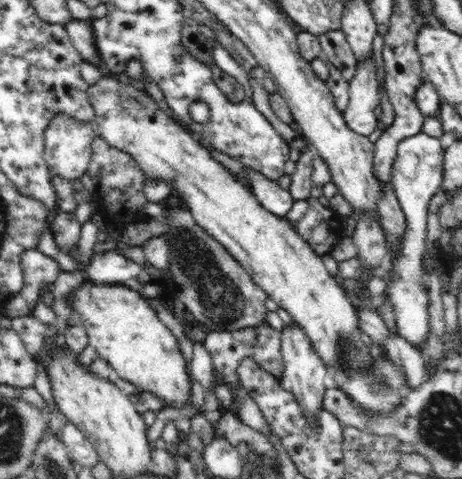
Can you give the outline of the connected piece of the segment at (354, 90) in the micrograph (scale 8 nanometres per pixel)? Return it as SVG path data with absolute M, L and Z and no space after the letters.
M372 52L356 64L356 71L349 81L349 101L343 112L344 120L352 131L369 136L376 129L376 107L382 108L382 122L389 126L394 121L394 108L388 94L376 76L376 59Z

